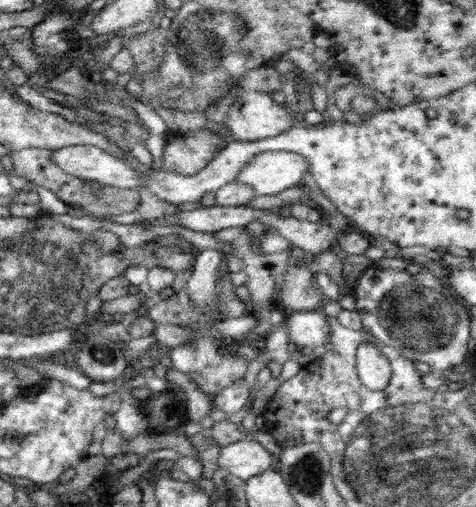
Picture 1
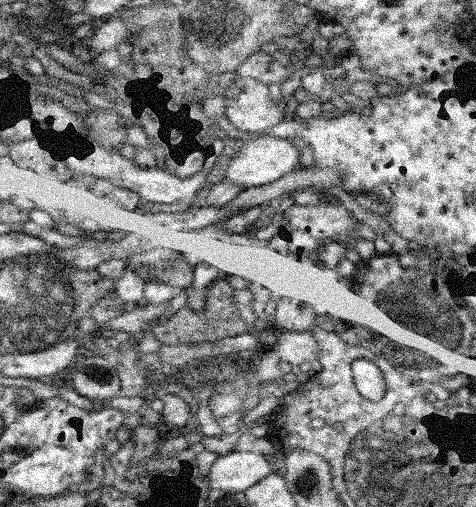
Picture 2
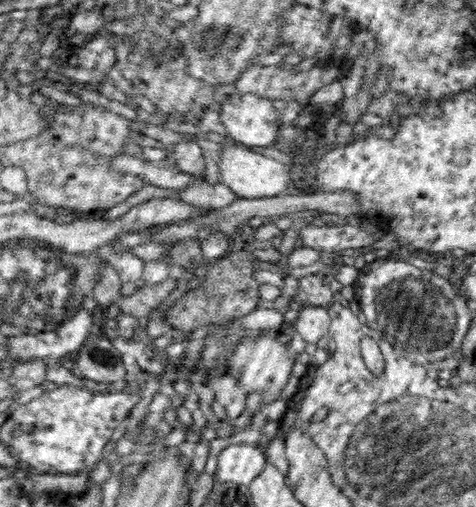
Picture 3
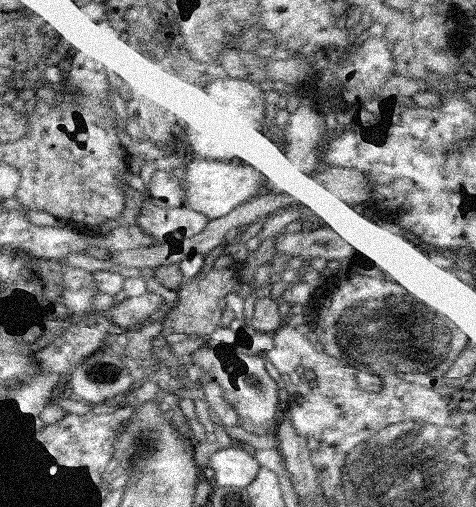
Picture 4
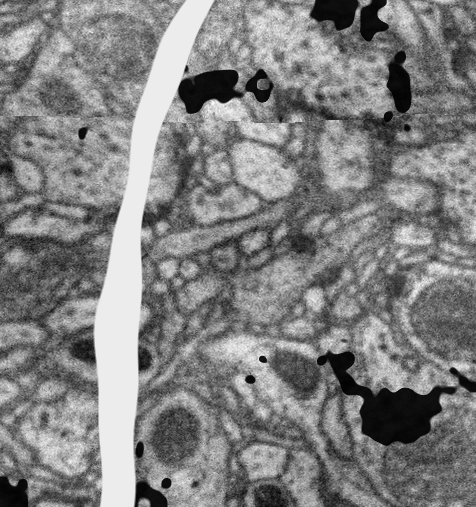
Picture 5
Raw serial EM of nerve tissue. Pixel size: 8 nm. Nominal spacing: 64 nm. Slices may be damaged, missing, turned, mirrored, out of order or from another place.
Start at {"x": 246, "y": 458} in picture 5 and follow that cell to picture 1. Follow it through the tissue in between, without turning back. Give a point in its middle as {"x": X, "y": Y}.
{"x": 245, "y": 459}

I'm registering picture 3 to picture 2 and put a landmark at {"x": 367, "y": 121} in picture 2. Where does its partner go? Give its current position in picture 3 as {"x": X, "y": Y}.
{"x": 377, "y": 143}

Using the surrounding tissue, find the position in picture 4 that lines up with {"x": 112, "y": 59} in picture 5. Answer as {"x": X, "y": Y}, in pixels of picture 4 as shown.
{"x": 142, "y": 47}

